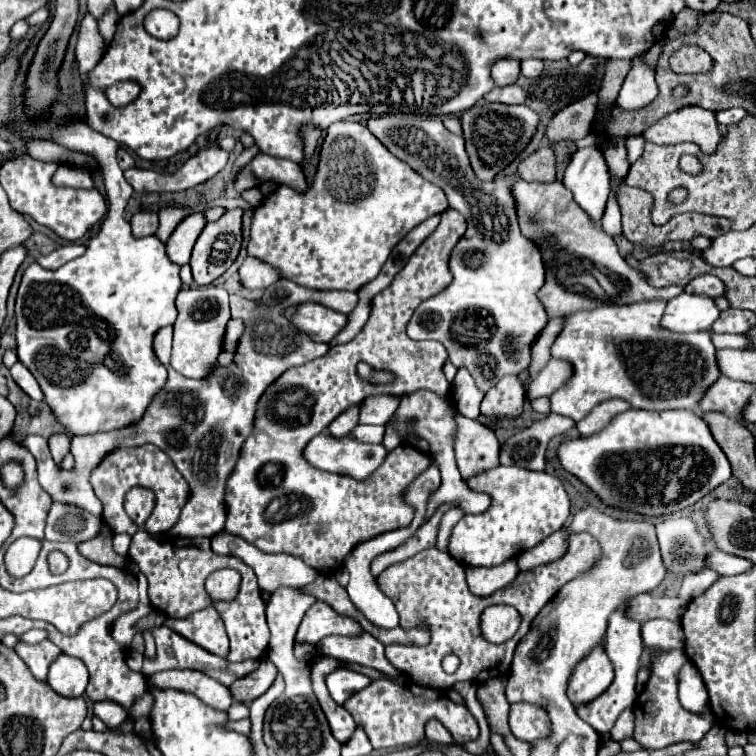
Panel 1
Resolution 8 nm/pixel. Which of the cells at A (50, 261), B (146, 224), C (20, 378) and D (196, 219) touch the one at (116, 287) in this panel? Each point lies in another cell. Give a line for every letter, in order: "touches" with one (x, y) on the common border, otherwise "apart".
A: touches (64, 263)
B: touches (134, 233)
C: touches (41, 390)
D: touches (169, 256)

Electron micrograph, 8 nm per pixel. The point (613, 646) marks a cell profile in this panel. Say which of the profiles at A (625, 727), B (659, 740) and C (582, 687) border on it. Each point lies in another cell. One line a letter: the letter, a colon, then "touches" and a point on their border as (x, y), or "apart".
A: touches (616, 719)
B: touches (636, 699)
C: touches (612, 680)

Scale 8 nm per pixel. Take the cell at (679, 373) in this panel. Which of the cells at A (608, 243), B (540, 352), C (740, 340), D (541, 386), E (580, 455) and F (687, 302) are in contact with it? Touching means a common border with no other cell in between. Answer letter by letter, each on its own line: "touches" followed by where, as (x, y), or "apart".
A: touches (639, 301)
B: touches (557, 336)
C: touches (711, 341)
D: touches (569, 376)
E: touches (662, 410)
F: touches (677, 331)

